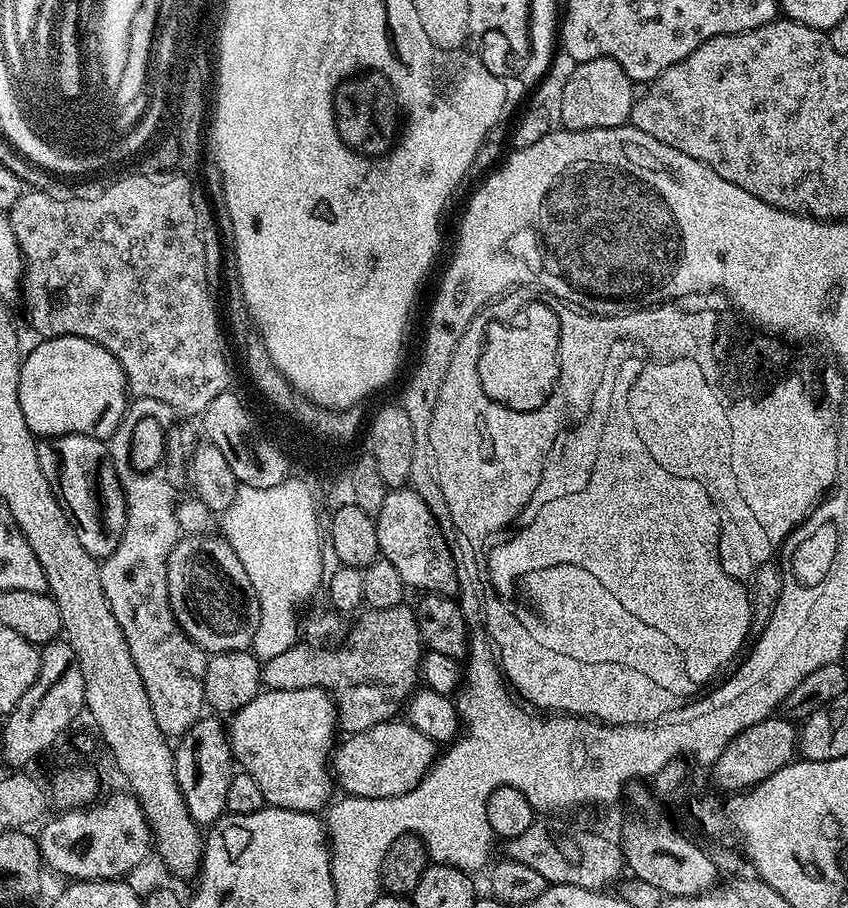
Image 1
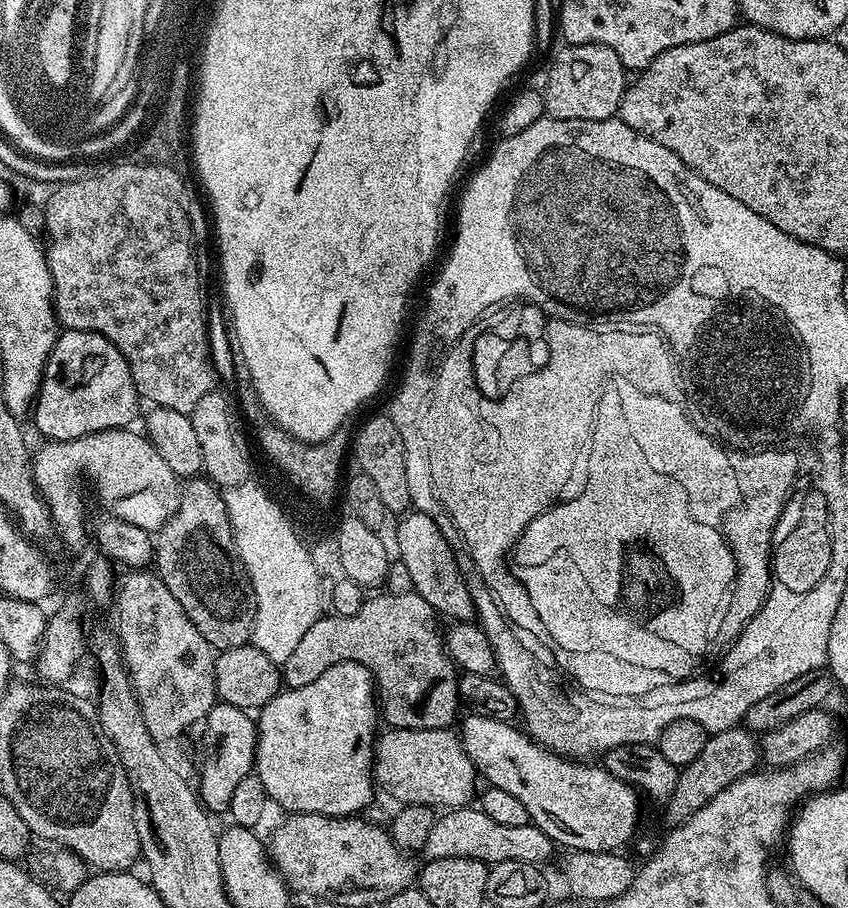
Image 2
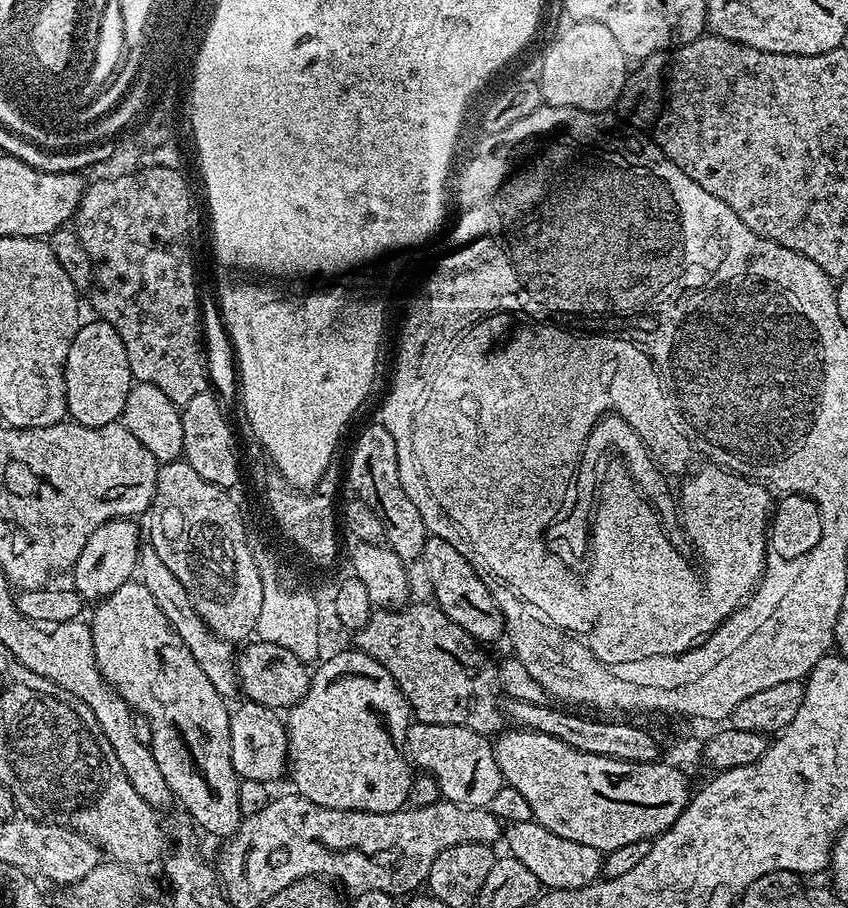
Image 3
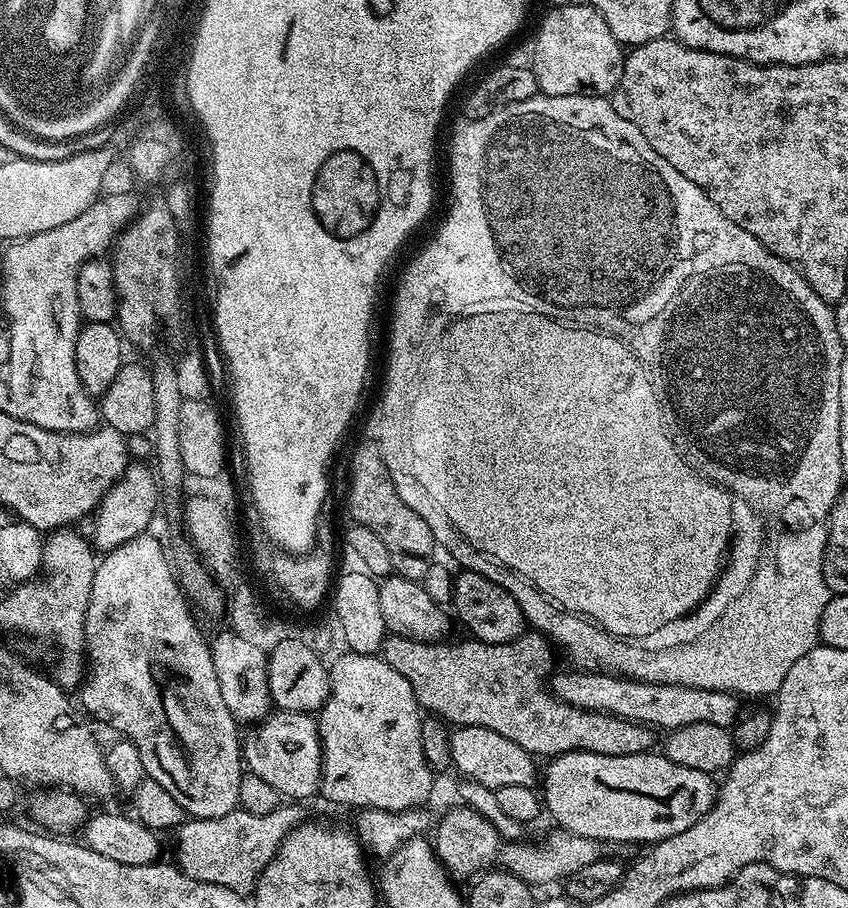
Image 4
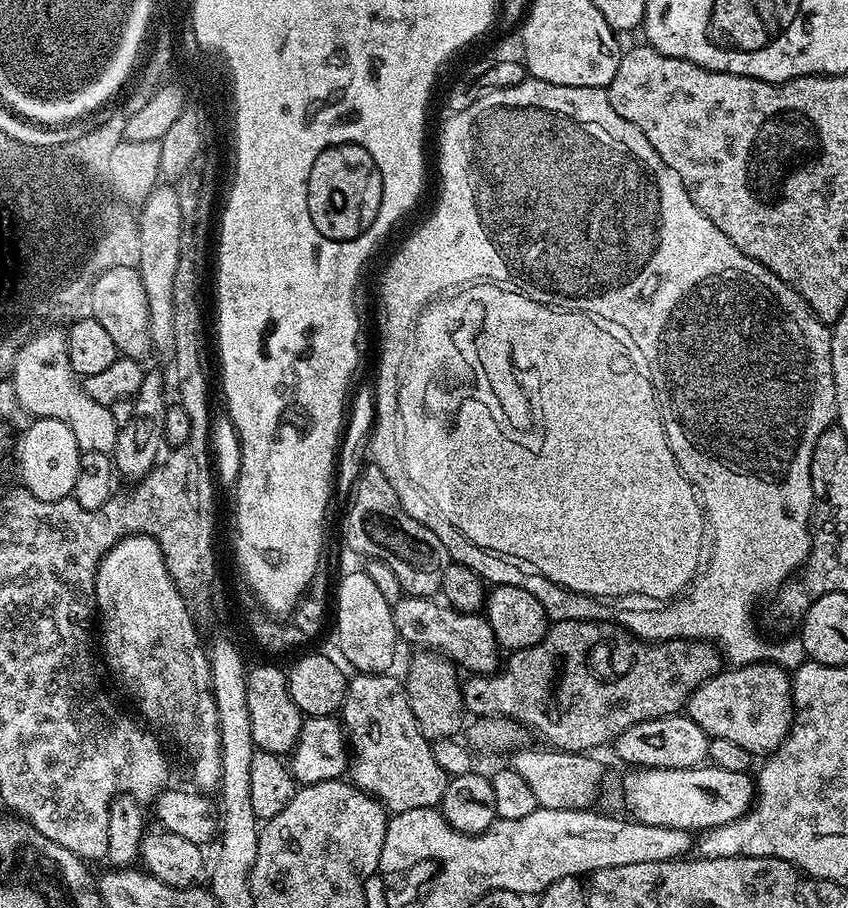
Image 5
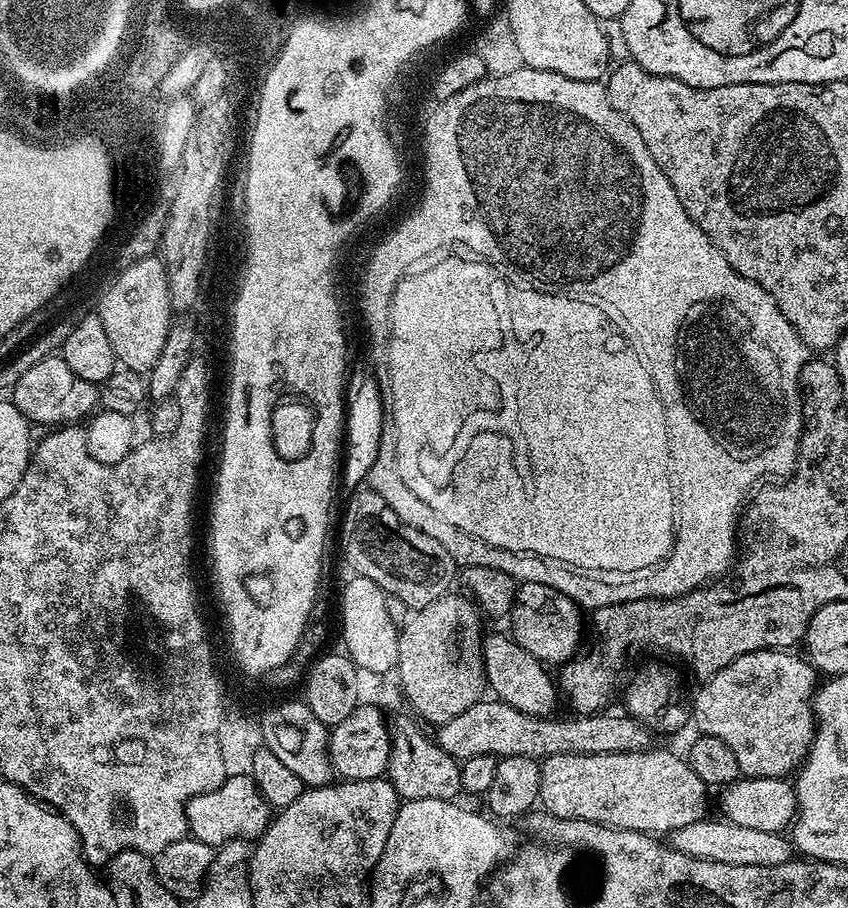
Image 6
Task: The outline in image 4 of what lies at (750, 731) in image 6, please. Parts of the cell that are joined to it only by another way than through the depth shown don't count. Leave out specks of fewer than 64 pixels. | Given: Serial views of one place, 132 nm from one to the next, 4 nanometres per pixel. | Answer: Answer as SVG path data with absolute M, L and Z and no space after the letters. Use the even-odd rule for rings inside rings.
M559 672L551 673L547 681L548 691L557 700L584 712L606 712L619 720L632 720L653 730L671 730L691 724L713 724L731 729L741 715L741 701L733 693L687 688L680 684L655 682L647 684L642 678L625 678L623 675L607 676L604 672Z

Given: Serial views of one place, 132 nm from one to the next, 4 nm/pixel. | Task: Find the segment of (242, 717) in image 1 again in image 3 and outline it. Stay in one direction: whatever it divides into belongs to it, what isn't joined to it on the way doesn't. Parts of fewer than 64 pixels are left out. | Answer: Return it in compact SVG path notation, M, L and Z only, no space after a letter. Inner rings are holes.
M359 650L340 652L332 656L320 669L311 673L312 685L308 693L293 708L287 709L286 727L290 749L290 776L297 793L318 806L330 806L338 810L362 810L363 812L399 812L405 807L406 797L413 777L408 774L410 764L396 749L396 744L384 733L380 721L380 699L384 692L393 691L394 681L384 674L351 676L348 672L364 672L370 667L367 654Z

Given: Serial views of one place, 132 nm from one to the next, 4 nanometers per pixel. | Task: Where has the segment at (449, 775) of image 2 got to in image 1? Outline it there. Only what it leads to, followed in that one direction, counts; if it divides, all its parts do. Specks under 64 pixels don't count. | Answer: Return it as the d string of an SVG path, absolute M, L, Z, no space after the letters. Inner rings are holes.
M404 718L370 726L365 732L353 732L342 740L330 757L330 771L341 793L362 798L394 798L414 790L438 755L438 745L422 730L414 730Z

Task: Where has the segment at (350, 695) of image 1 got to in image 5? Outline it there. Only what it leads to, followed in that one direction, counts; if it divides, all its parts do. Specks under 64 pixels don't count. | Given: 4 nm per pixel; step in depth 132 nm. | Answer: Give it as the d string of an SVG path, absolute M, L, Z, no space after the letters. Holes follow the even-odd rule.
M557 620L549 623L546 634L534 646L517 648L511 653L512 656L503 661L502 667L493 672L490 676L469 675L463 681L464 707L473 717L482 716L505 716L511 720L516 720L528 729L529 733L541 736L543 743L547 747L557 752L583 752L591 753L592 748L600 748L603 744L611 745L630 726L634 726L643 720L653 720L663 716L675 716L687 705L688 699L710 678L714 678L722 671L722 653L715 644L708 643L707 640L662 640L659 642L649 642L641 640L632 635L631 632L617 626L607 620Z

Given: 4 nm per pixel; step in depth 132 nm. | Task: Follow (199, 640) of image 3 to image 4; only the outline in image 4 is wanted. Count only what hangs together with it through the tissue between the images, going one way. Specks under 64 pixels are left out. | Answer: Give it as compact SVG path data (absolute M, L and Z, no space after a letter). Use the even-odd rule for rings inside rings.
M231 630L220 632L211 637L212 661L214 674L218 678L218 690L222 690L222 702L226 702L226 710L235 718L237 725L255 725L261 720L267 720L274 705L270 686L268 685L268 653L244 639Z

